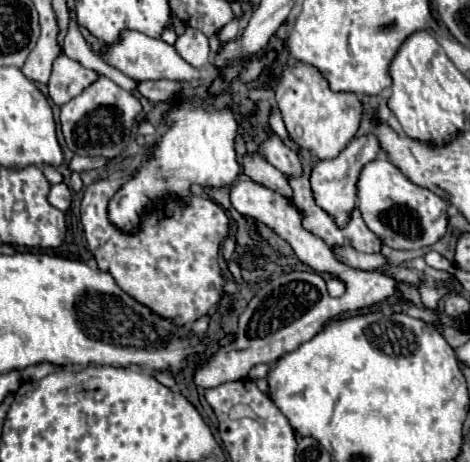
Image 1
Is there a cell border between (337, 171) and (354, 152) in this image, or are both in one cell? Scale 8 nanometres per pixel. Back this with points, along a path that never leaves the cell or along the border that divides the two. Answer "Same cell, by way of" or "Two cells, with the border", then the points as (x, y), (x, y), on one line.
Same cell, by way of (342, 158)

